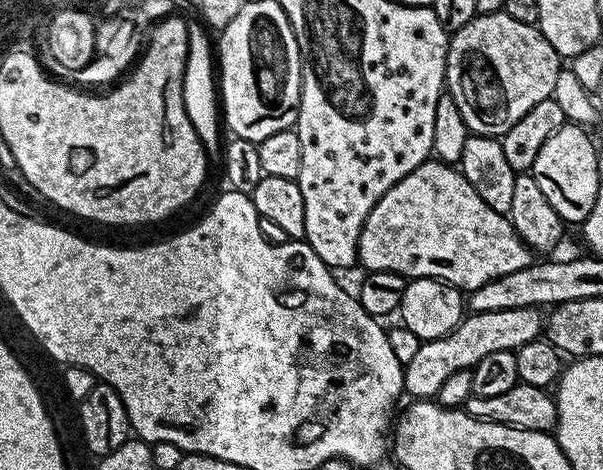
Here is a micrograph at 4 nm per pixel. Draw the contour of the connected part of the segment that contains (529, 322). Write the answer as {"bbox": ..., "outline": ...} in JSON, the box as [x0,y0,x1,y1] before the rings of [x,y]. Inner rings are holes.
{"bbox":[403,309,545,399],"outline":[[[514,309],[513,311],[485,311],[464,316],[458,327],[441,339],[424,341],[417,356],[403,371],[403,387],[415,399],[435,399],[441,391],[441,383],[453,375],[453,371],[474,369],[485,355],[497,351],[514,351],[525,343],[540,340],[545,329],[545,317],[539,309]]]}

